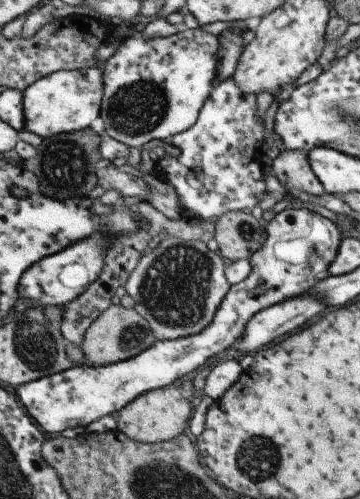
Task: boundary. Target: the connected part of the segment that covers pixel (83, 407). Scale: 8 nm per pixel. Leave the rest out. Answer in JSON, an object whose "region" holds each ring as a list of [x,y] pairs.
{"region":[[[283,208],[270,222],[266,228],[266,241],[260,251],[254,252],[249,259],[251,264],[251,274],[247,280],[239,284],[232,285],[231,291],[228,292],[222,307],[217,312],[211,326],[204,332],[188,338],[178,338],[178,340],[157,341],[152,348],[143,354],[130,360],[120,363],[93,366],[85,362],[81,366],[72,366],[68,370],[58,372],[57,374],[36,380],[23,387],[16,388],[17,396],[22,401],[23,406],[28,413],[48,434],[60,434],[67,428],[82,427],[85,429],[96,420],[103,419],[104,416],[114,415],[123,411],[136,400],[138,396],[143,396],[146,392],[157,390],[158,388],[167,388],[168,386],[178,385],[181,383],[182,376],[195,372],[200,368],[208,358],[234,348],[239,343],[240,338],[247,331],[248,324],[261,311],[266,308],[284,303],[289,299],[294,299],[314,288],[320,280],[326,280],[331,276],[331,265],[339,256],[339,249],[343,243],[340,229],[332,220],[316,214],[309,208]]]}

